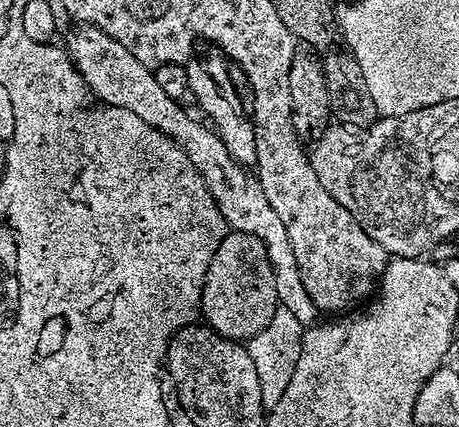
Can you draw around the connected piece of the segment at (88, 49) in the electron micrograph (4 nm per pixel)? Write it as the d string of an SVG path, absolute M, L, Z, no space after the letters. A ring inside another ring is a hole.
M78 24L73 28L75 30L70 38L68 53L89 86L91 95L99 103L136 112L140 120L152 124L181 146L188 160L192 160L200 172L208 192L212 192L212 200L216 200L216 208L220 208L227 227L240 234L256 236L265 244L276 280L278 305L288 308L288 312L292 312L292 316L296 316L296 320L303 324L313 323L319 317L319 308L312 296L308 296L308 288L304 288L302 273L296 264L296 252L292 252L292 240L288 240L288 231L278 213L272 212L272 204L268 204L268 196L264 196L264 188L260 188L257 173L241 166L228 152L228 148L224 148L224 140L220 140L218 133L205 121L197 122L190 112L176 104L176 100L172 100L172 96L168 96L168 92L156 84L153 69L145 66L131 47L120 44L120 40L108 36L99 26Z

